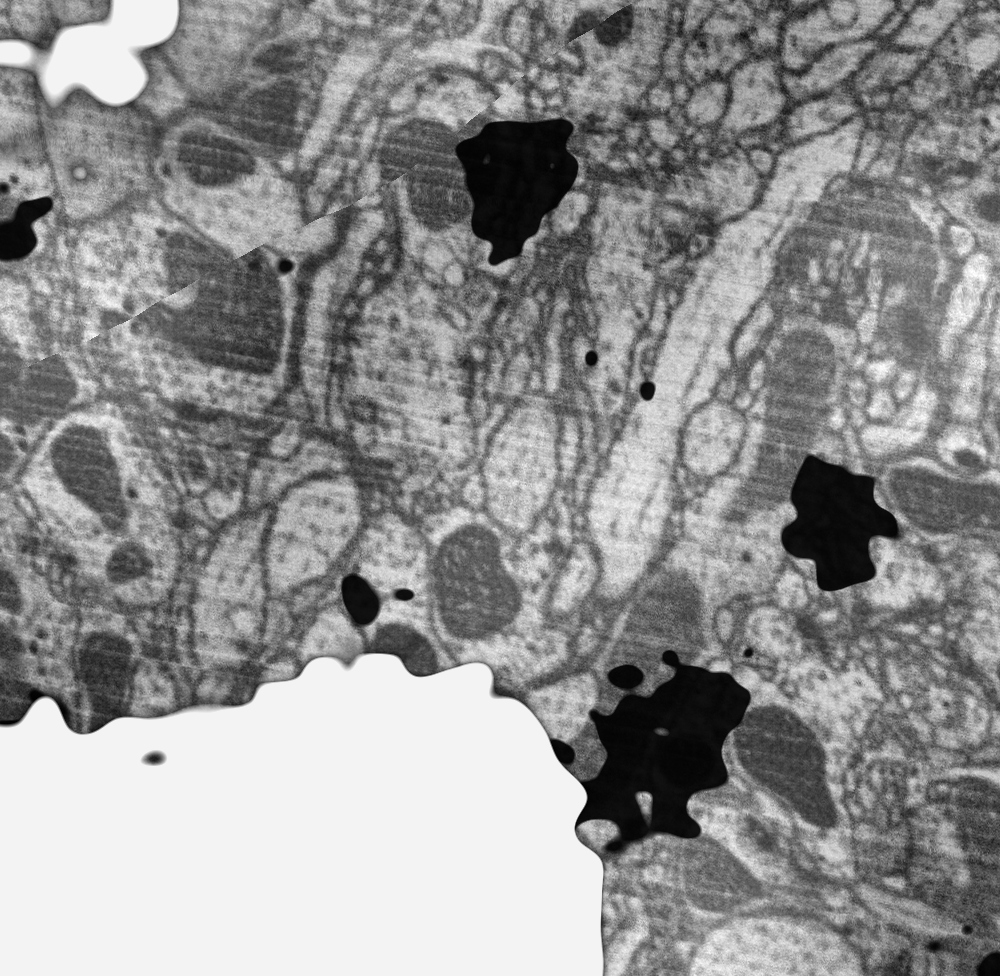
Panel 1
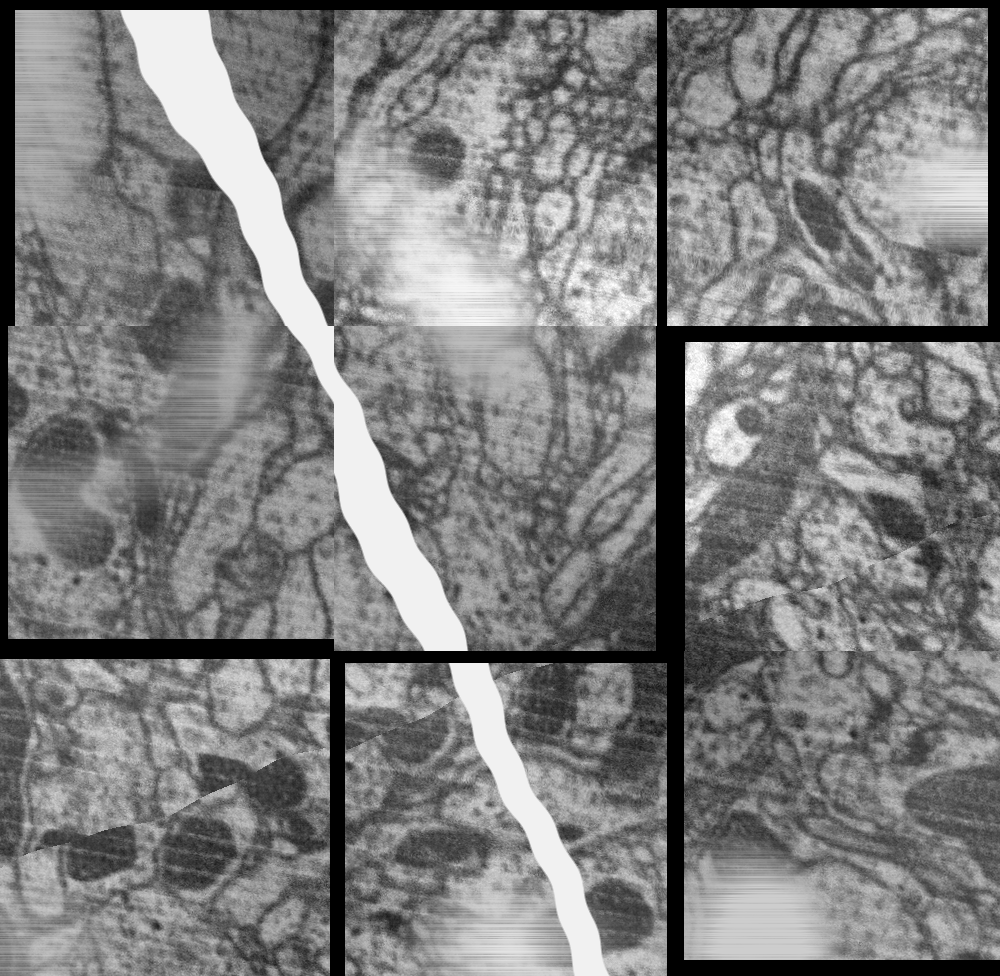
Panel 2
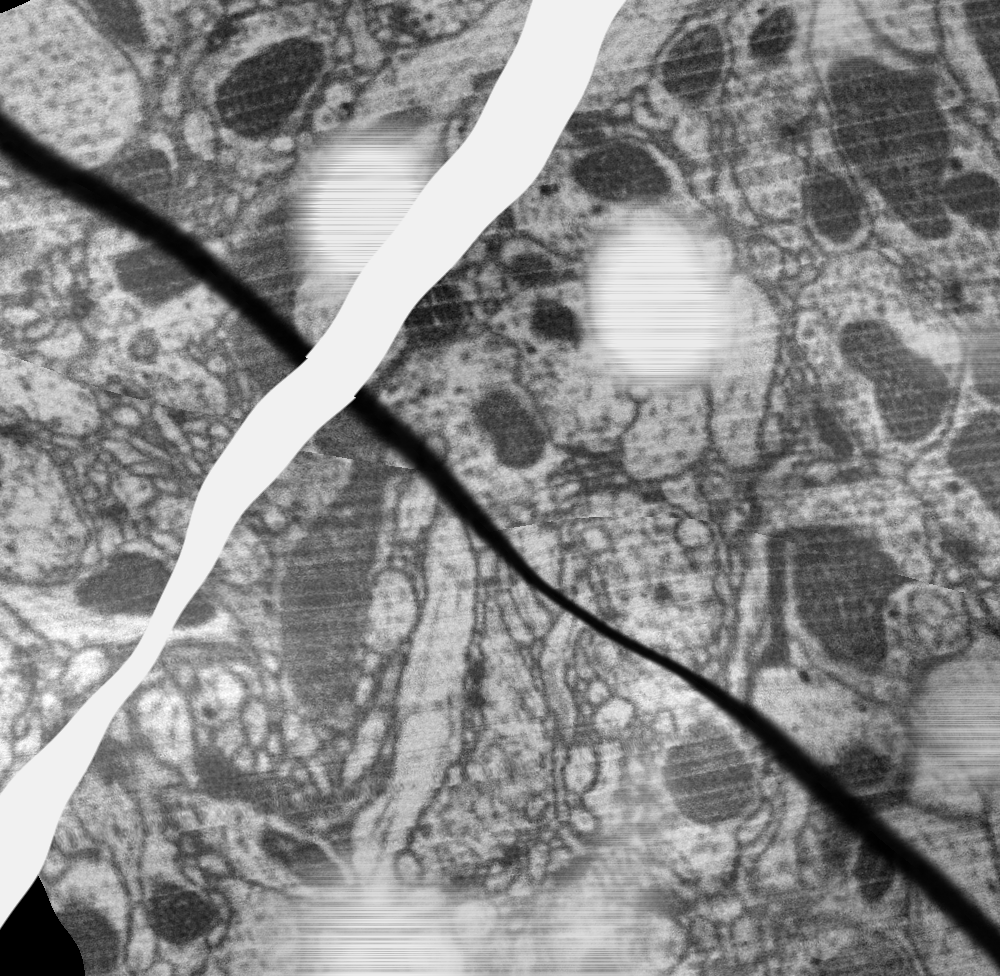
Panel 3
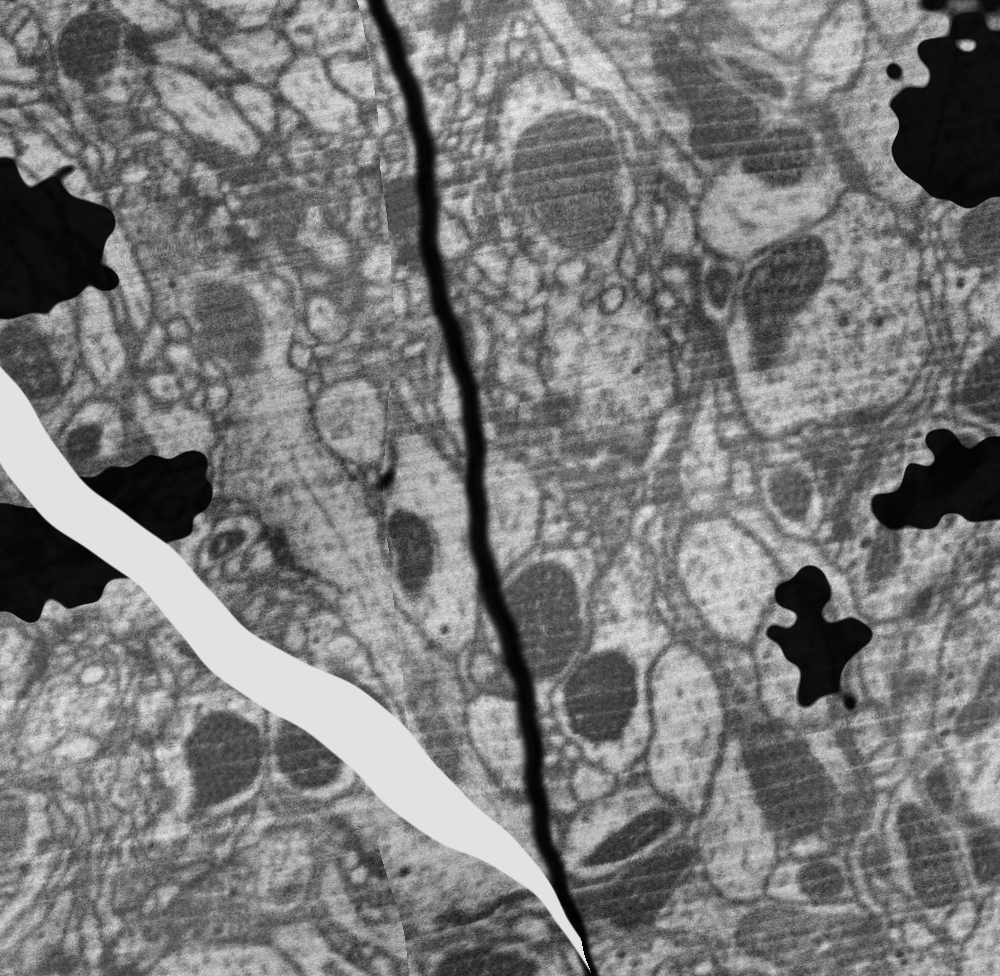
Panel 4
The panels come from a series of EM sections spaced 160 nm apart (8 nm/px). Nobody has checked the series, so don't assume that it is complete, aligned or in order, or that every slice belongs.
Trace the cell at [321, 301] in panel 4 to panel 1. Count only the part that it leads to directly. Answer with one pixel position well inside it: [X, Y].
[752, 335]

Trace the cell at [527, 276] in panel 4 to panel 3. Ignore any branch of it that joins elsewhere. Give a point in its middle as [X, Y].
[616, 713]

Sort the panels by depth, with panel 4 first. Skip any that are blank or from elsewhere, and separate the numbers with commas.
4, 1, 3, 2

